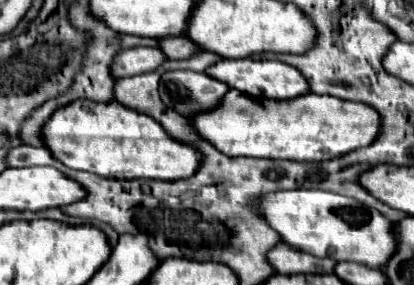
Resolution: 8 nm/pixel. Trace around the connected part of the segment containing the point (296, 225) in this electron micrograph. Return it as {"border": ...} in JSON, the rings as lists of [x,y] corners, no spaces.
{"border":[[[291,189],[265,193],[253,201],[255,211],[271,225],[271,229],[279,233],[283,243],[295,245],[295,249],[305,253],[315,253],[315,257],[331,257],[335,261],[355,261],[379,267],[395,251],[391,221],[355,199],[321,189]]]}

